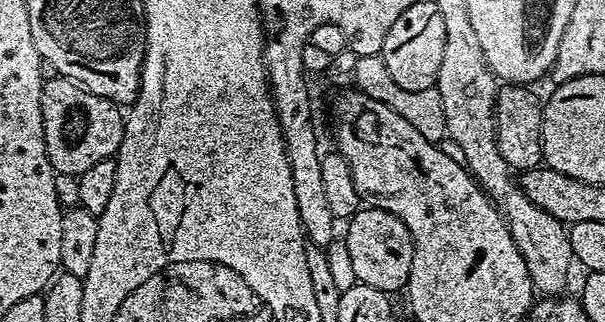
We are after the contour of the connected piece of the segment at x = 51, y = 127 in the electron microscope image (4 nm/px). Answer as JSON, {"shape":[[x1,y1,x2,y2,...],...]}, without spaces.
{"shape":[[60,76,43,83,41,116,45,148,56,175,78,176,93,168,93,164,118,155,123,139,124,111,116,103,89,92,71,79]]}

